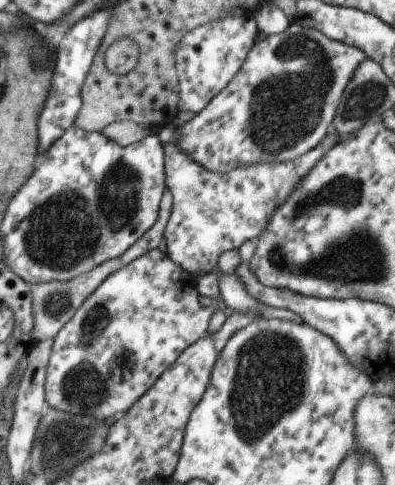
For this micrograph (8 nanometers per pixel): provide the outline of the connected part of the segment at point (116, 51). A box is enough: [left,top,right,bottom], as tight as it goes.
[104,36,140,75]

